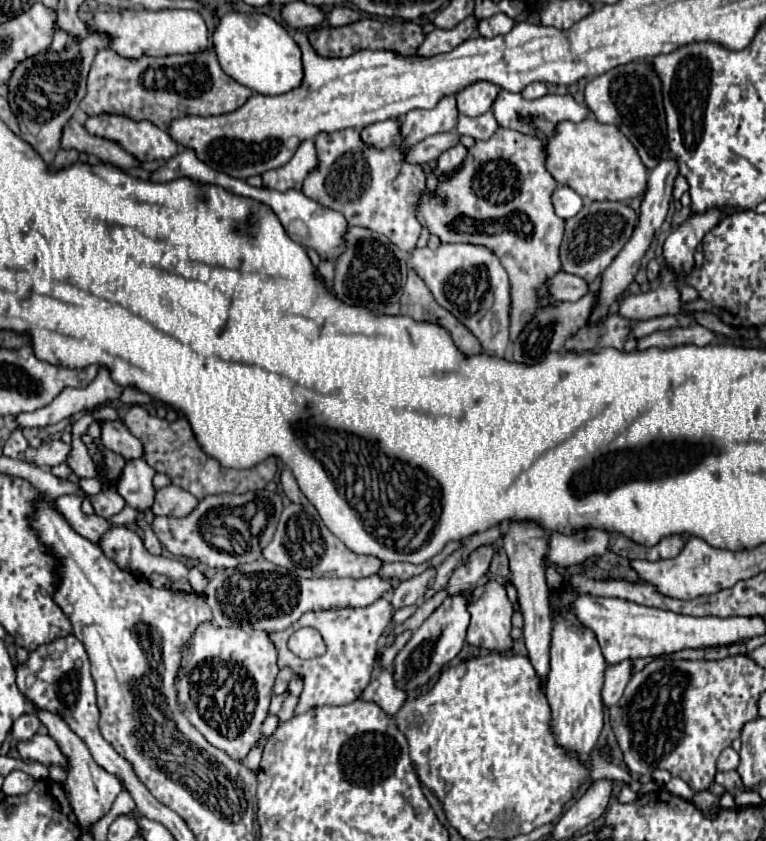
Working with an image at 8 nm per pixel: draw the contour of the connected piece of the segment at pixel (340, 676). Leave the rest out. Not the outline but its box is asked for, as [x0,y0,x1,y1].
[266,598,392,714]

